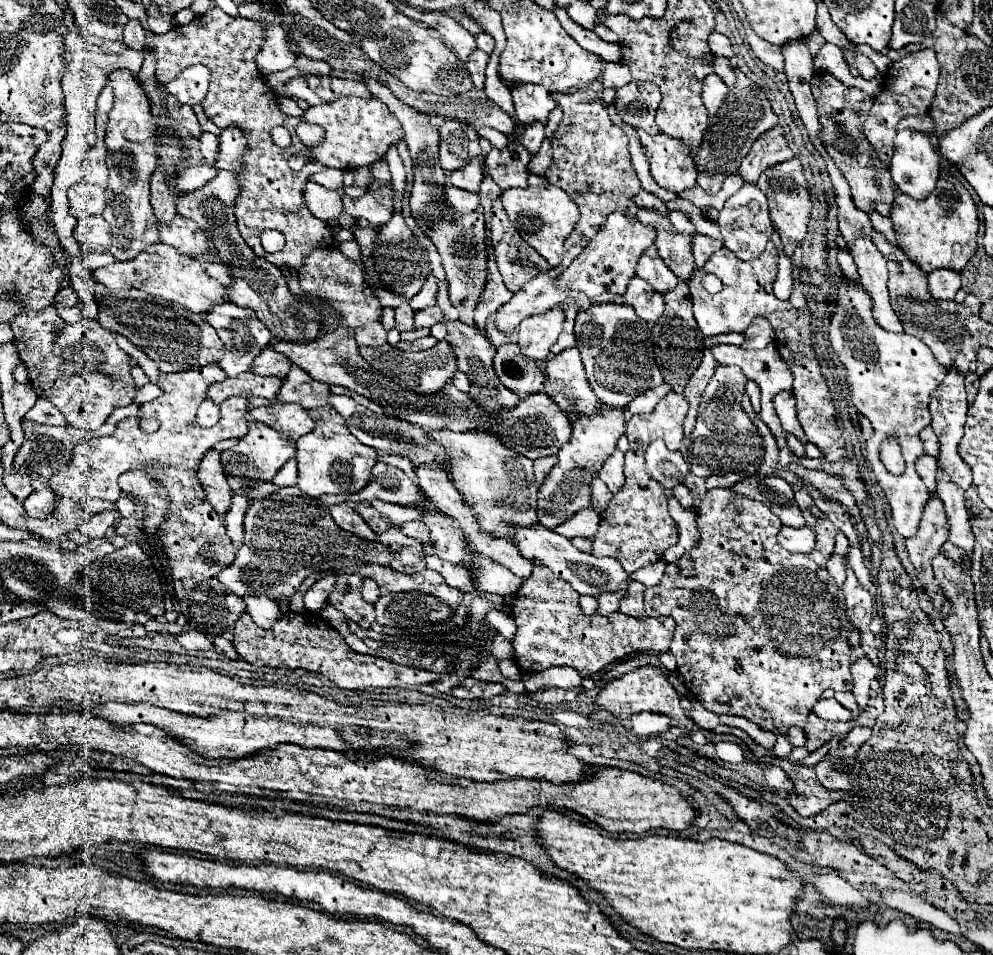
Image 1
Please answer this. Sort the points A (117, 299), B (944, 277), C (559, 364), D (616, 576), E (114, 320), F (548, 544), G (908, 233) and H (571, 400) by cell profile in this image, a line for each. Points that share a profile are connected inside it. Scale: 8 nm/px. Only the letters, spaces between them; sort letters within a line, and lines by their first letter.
A E
B
C H
D F
G

